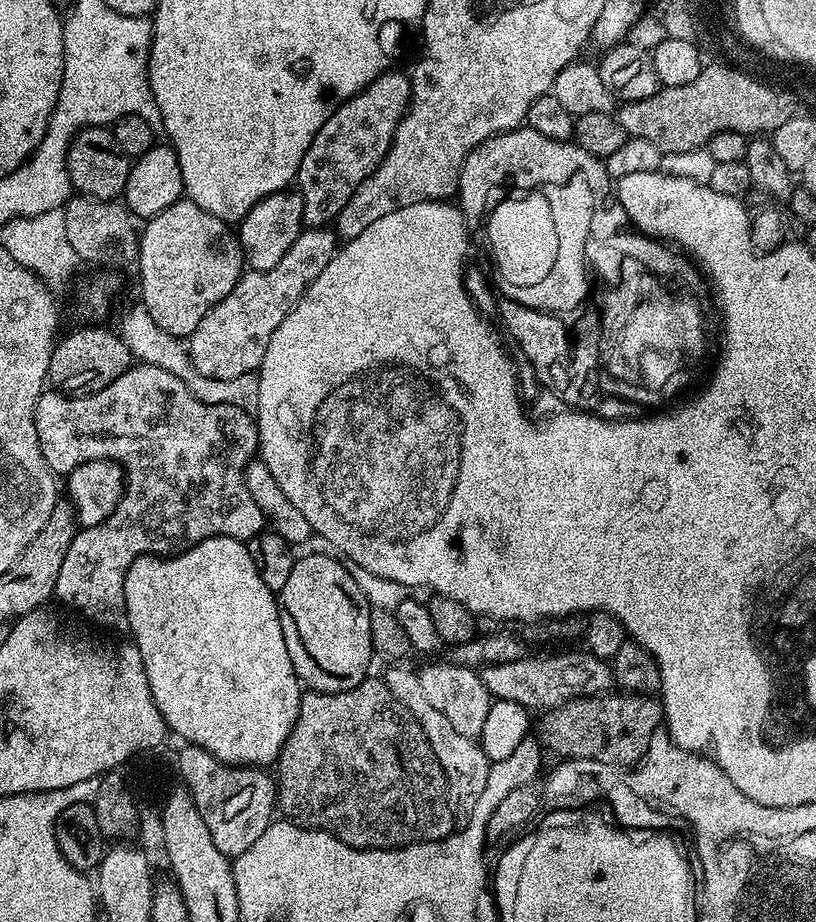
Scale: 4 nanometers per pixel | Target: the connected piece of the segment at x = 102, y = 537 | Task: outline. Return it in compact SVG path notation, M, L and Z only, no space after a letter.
M140 362L131 368L127 368L122 375L110 386L102 390L92 392L89 396L78 396L75 394L65 394L55 390L45 390L41 392L36 403L36 429L38 430L38 446L42 450L42 458L50 466L50 470L57 474L67 474L78 466L82 466L88 460L115 460L124 470L126 483L124 486L124 497L120 500L118 509L118 521L120 528L115 528L115 523L109 522L98 528L86 528L77 531L74 542L70 542L70 550L66 550L66 558L62 561L62 570L58 570L58 582L54 593L55 599L61 600L68 608L73 608L76 612L81 612L84 616L89 616L96 624L105 624L108 628L128 627L128 615L124 609L124 583L126 574L130 566L140 556L170 556L177 552L184 552L192 545L202 542L211 536L229 536L235 540L249 541L258 533L265 531L266 521L262 510L258 510L258 502L246 490L246 478L244 471L248 469L248 464L257 455L260 447L260 430L256 427L253 413L244 412L238 406L229 404L207 404L198 398L174 374L162 370L158 366Z

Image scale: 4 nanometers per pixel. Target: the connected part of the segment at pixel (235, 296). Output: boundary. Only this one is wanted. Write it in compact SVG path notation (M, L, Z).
M305 227L300 236L282 254L278 266L268 272L245 271L240 281L226 294L222 302L215 304L198 322L198 326L187 337L188 356L192 365L206 378L229 380L242 374L253 374L259 369L266 354L266 346L274 330L282 326L282 318L302 298L302 294L326 270L338 251L338 237L331 227Z

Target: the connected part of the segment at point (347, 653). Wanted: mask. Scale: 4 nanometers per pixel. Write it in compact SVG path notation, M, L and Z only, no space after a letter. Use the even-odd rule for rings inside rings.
M315 554L301 555L294 570L290 570L290 579L278 594L282 638L286 638L286 650L290 650L290 662L296 676L305 689L314 692L341 692L354 690L363 680L369 679L368 663L374 660L370 642L370 614L373 607L368 603L366 594L354 582L348 568L334 558Z

